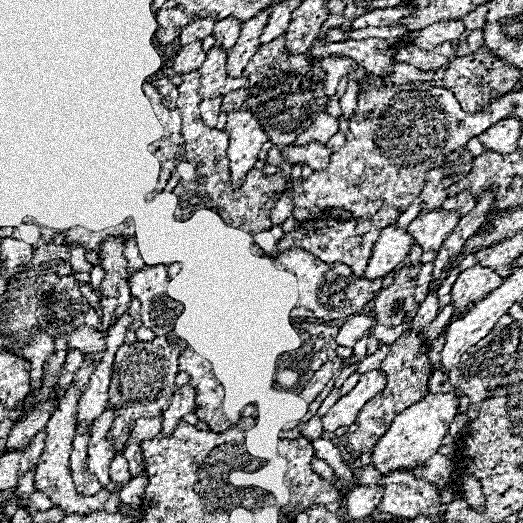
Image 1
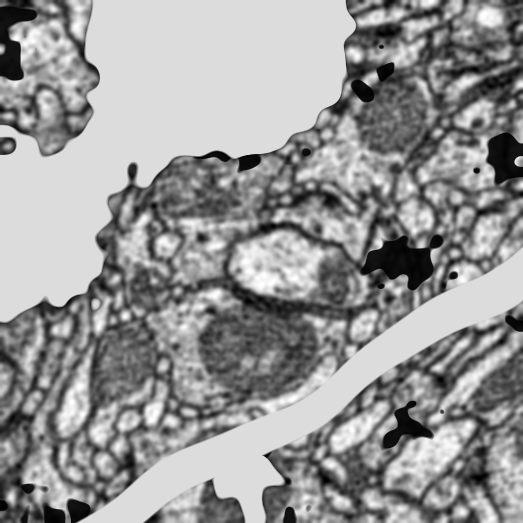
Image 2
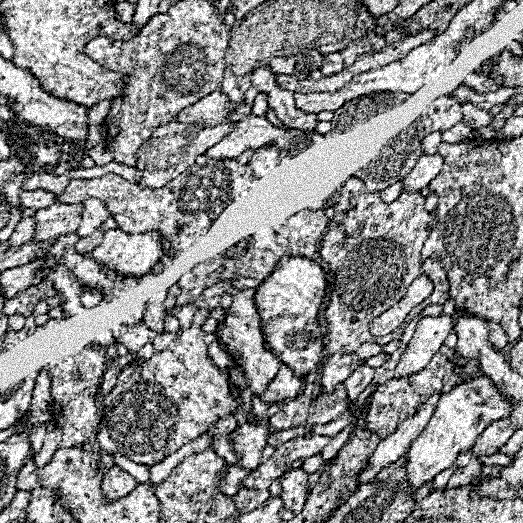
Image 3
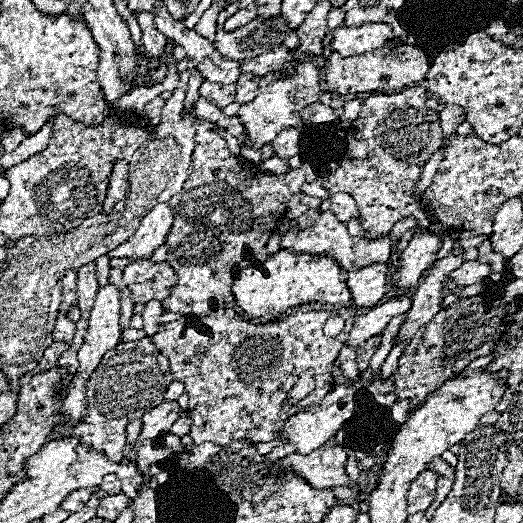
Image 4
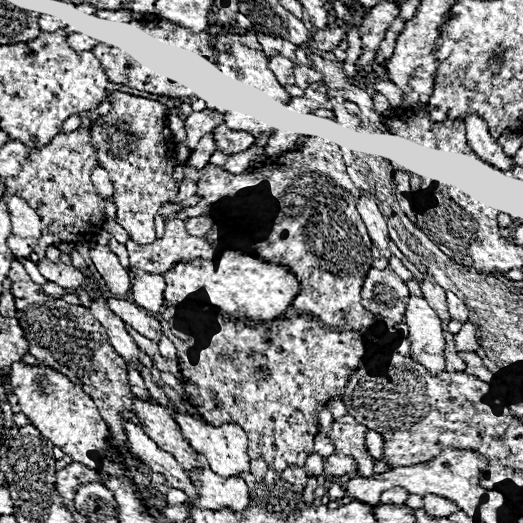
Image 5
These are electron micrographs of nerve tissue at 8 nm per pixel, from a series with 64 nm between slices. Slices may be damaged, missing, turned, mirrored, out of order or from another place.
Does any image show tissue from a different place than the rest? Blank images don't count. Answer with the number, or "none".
none

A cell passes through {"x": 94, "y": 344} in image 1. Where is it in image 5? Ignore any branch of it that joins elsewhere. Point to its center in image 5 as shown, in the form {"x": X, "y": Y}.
{"x": 467, "y": 342}

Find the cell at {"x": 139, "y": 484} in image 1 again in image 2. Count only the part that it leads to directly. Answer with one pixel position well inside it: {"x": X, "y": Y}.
{"x": 120, "y": 483}

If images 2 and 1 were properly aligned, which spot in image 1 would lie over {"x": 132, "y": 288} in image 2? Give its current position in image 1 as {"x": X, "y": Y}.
{"x": 148, "y": 309}

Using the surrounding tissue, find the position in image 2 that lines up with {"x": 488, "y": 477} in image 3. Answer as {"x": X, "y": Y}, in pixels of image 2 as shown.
{"x": 476, "y": 487}

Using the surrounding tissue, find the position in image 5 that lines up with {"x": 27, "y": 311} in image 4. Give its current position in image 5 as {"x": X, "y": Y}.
{"x": 498, "y": 327}

